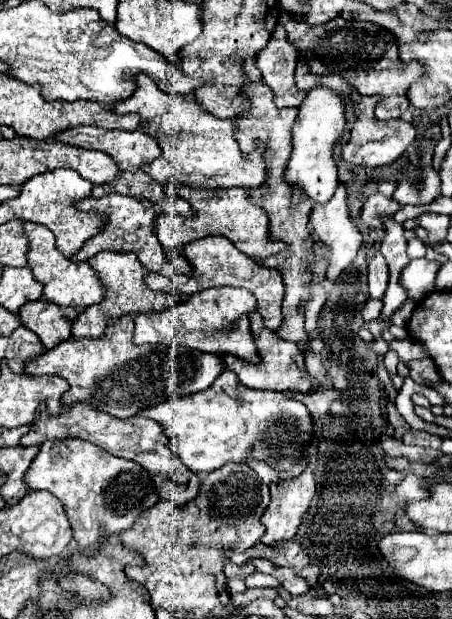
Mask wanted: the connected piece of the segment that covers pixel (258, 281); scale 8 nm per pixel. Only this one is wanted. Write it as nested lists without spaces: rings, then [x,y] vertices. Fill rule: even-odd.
[[[206,236],[202,240],[194,240],[184,248],[184,256],[194,266],[192,278],[198,280],[204,288],[222,288],[222,286],[250,288],[258,300],[258,312],[264,318],[266,328],[276,330],[282,324],[280,306],[282,306],[284,288],[282,288],[282,274],[280,272],[274,272],[274,268],[268,268],[268,266],[244,256],[224,236]]]

